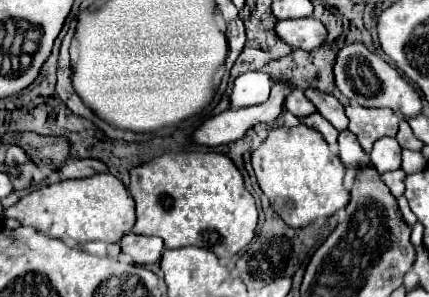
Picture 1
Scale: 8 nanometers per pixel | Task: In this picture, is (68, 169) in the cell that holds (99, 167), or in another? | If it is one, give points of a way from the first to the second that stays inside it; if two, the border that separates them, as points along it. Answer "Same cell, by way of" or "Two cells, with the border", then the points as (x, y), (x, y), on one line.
Same cell, by way of (86, 163)

